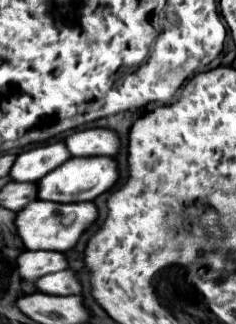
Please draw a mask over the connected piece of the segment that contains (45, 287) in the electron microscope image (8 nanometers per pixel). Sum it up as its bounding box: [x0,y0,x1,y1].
[35,269,81,295]

